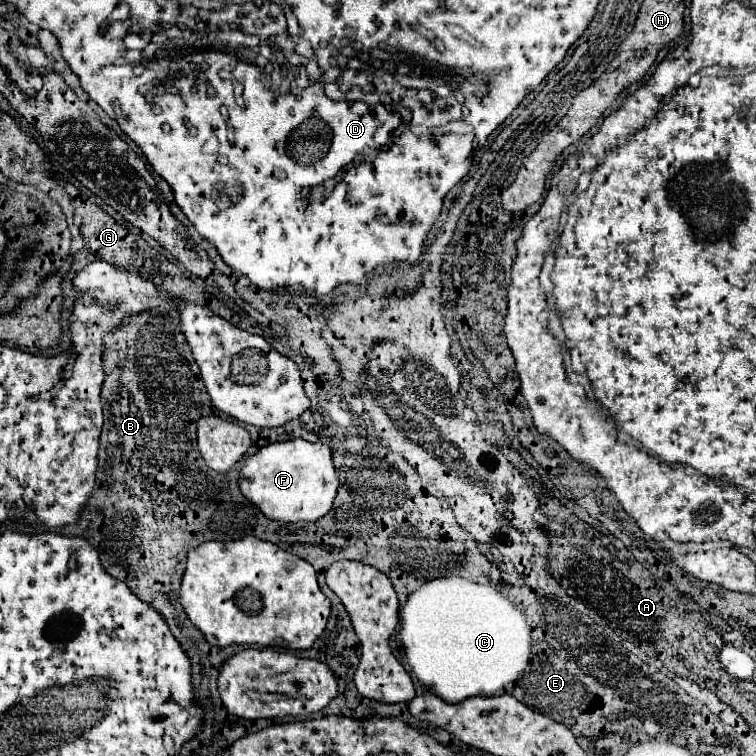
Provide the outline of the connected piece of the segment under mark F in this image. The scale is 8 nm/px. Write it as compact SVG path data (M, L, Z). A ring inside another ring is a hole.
M286 440L260 448L244 462L240 470L240 490L268 518L282 522L316 522L332 510L338 494L338 474L332 462L332 450L320 442Z

